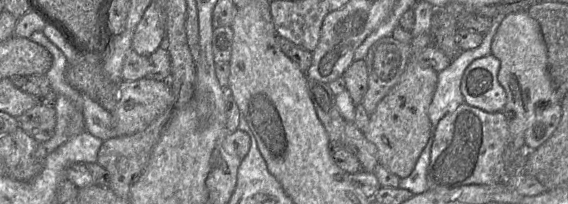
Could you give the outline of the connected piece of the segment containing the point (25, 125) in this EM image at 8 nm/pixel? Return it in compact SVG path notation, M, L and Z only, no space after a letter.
M35 105L17 117L19 128L27 135L44 143L50 140L56 127L56 111L53 106Z

